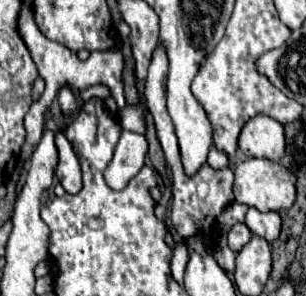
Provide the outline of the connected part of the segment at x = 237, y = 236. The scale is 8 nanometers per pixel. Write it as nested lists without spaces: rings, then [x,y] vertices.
[[[245,223],[233,225],[233,227],[229,229],[229,233],[227,233],[227,243],[229,243],[231,251],[235,251],[235,253],[237,253],[249,239],[251,239],[251,231],[249,231],[249,227],[247,227]]]

